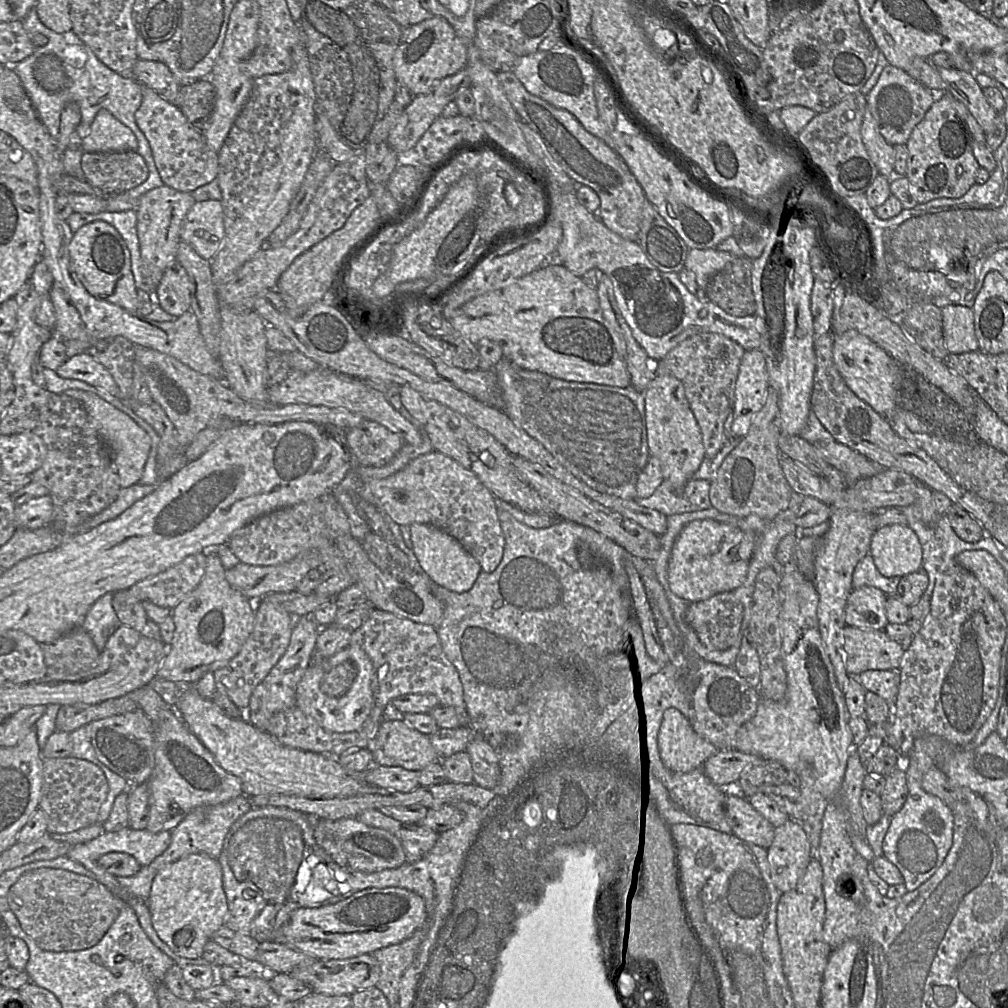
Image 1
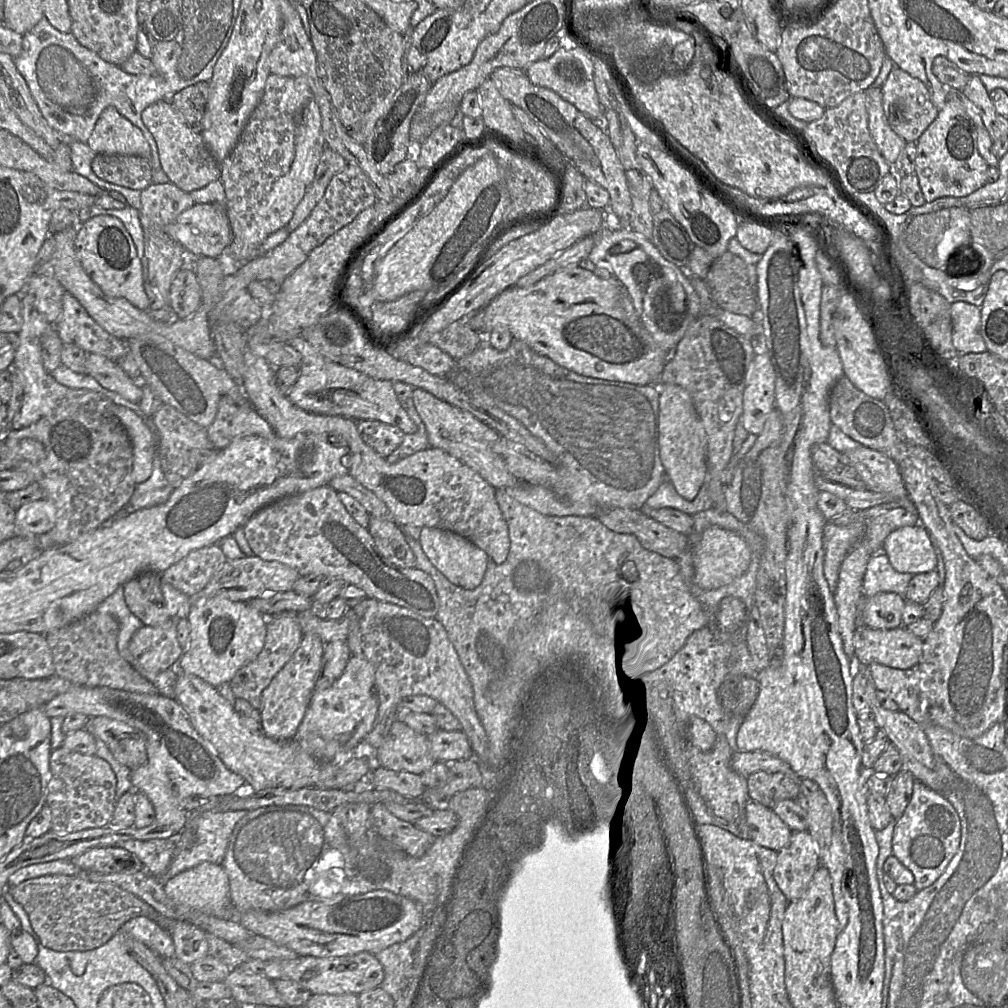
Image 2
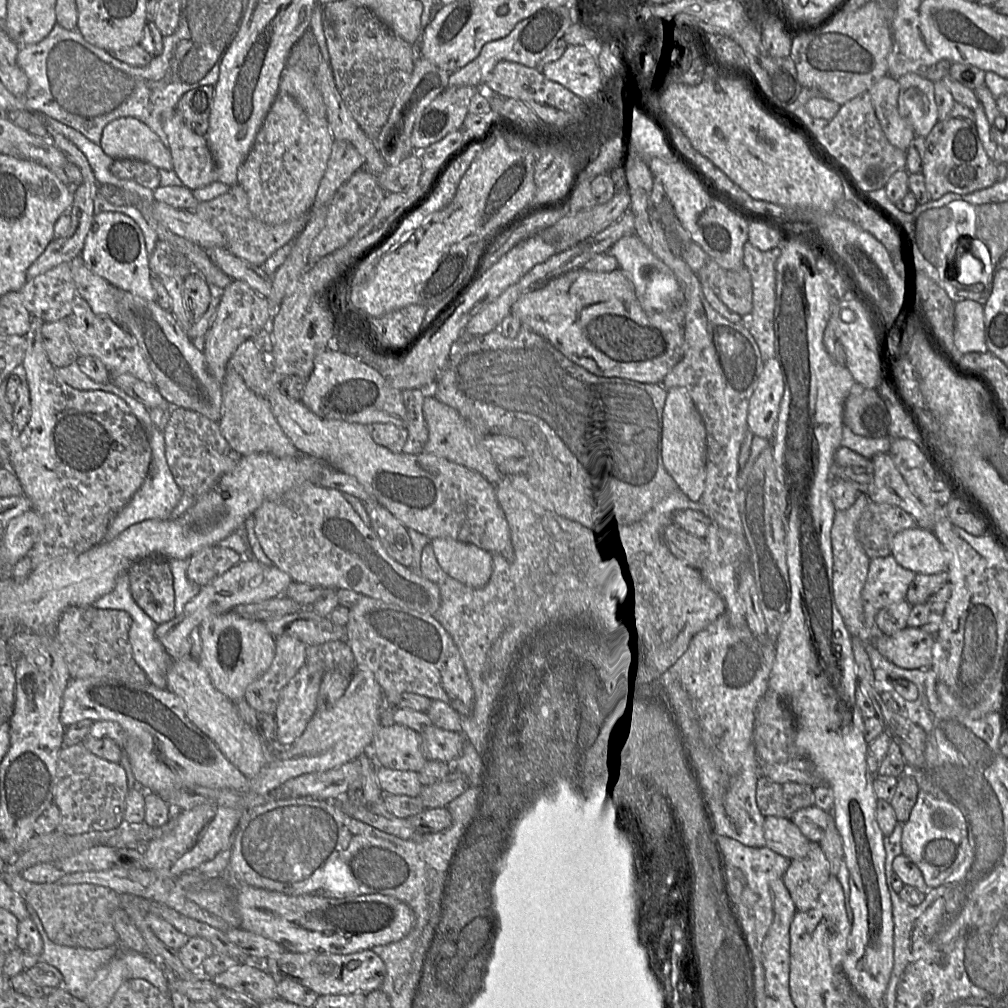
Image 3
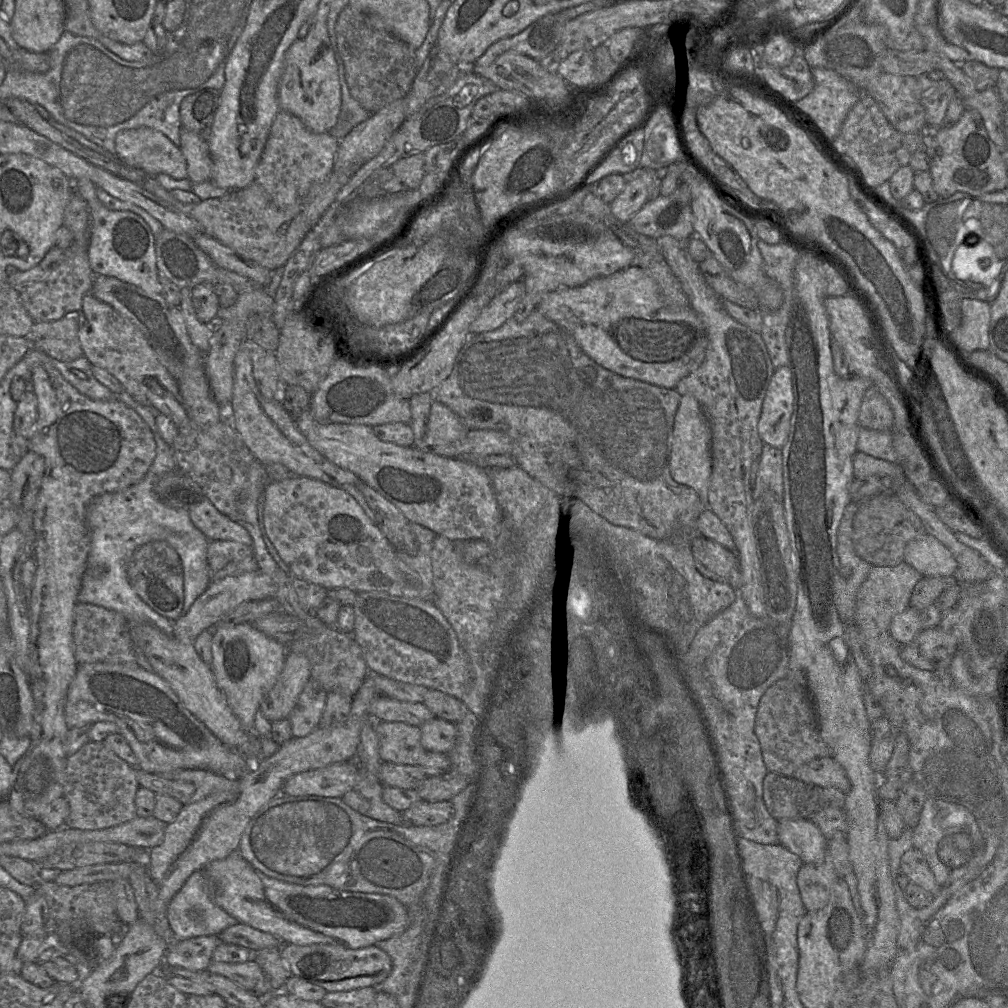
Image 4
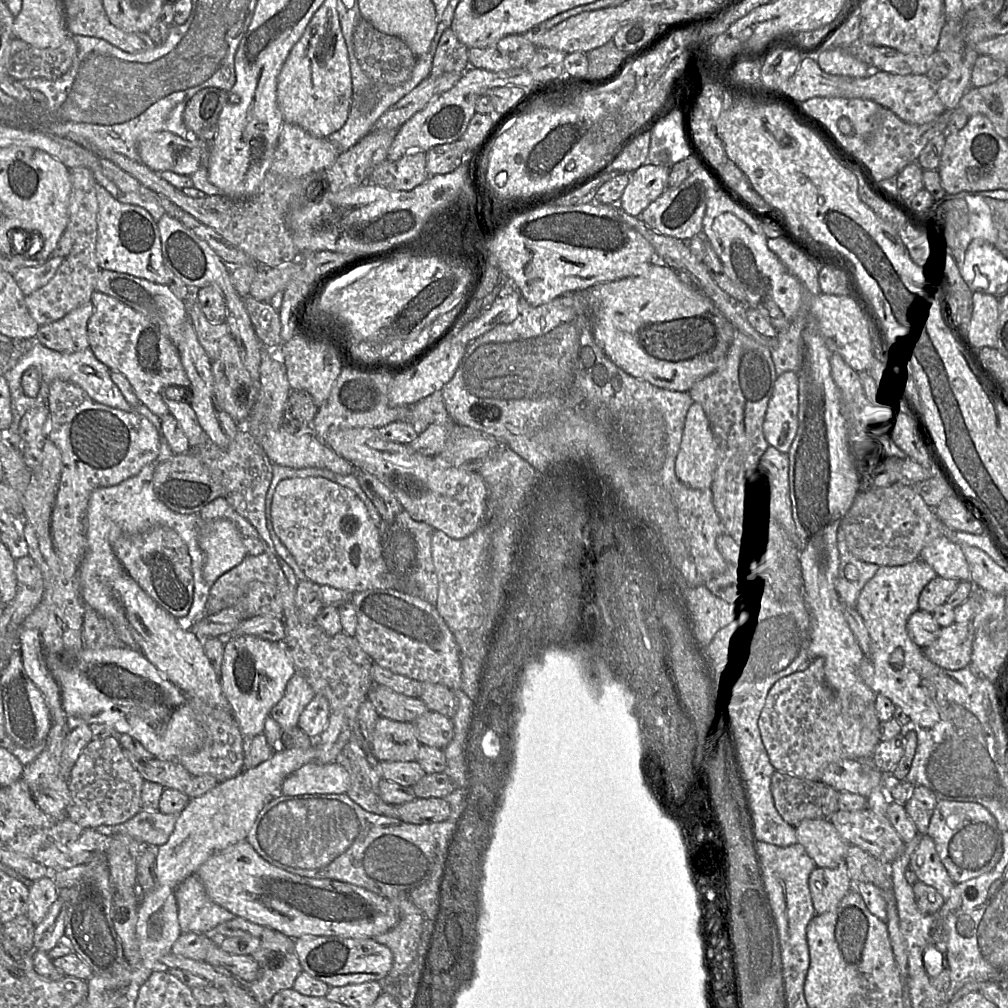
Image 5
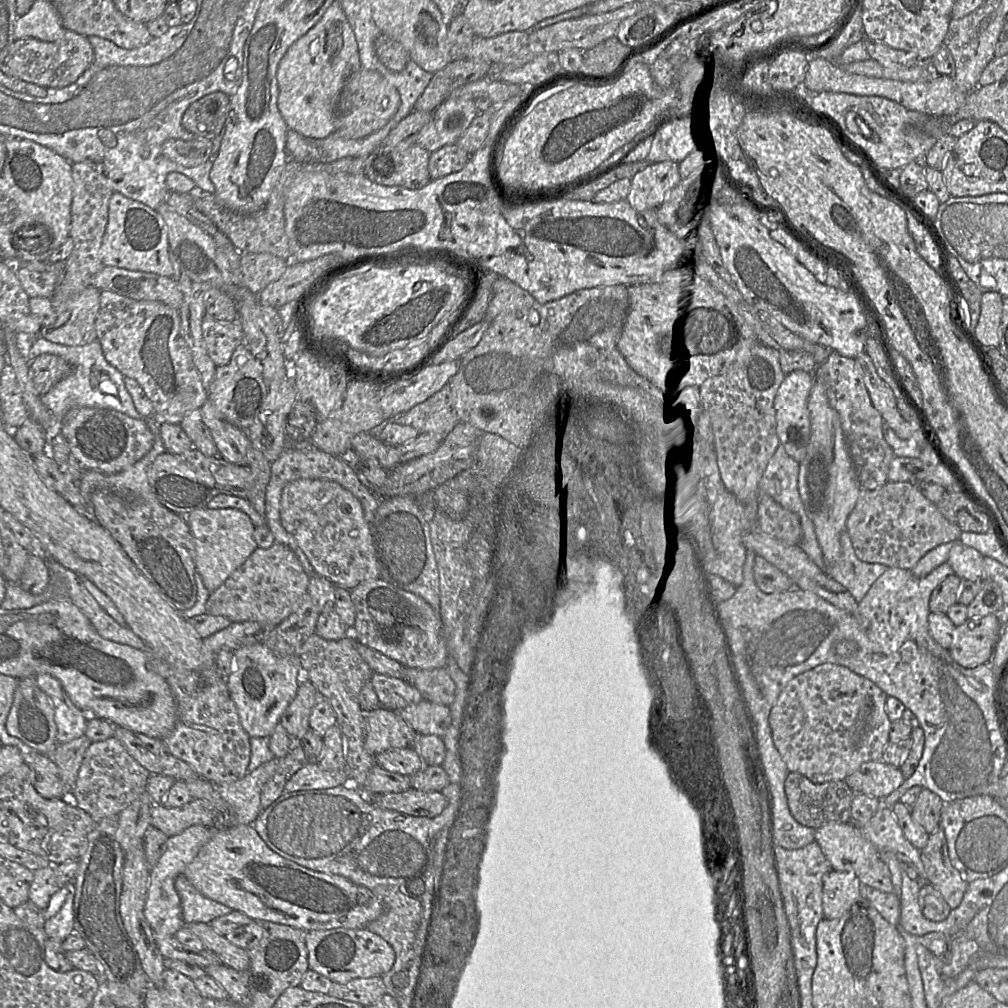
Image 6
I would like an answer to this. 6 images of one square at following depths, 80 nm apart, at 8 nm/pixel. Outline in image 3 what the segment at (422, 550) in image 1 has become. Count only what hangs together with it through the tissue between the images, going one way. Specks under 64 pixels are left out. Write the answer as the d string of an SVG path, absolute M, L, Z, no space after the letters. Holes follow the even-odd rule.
M434 538L430 544L439 565L452 578L471 588L481 588L489 580L492 573L490 552L451 538Z

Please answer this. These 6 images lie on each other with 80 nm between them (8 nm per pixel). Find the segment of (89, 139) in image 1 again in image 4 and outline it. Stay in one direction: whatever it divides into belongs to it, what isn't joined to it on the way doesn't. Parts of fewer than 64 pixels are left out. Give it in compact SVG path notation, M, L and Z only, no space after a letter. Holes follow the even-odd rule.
M142 127L120 132L116 136L113 153L125 165L141 169L148 176L164 173L176 179L187 178L186 161L179 146L154 129Z

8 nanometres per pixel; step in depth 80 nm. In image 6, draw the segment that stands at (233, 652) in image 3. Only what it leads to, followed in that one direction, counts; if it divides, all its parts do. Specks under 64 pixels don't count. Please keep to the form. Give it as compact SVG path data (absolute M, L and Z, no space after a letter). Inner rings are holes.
M257 643L234 651L234 667L225 679L245 732L250 738L269 738L297 694L301 670L295 658L279 656Z

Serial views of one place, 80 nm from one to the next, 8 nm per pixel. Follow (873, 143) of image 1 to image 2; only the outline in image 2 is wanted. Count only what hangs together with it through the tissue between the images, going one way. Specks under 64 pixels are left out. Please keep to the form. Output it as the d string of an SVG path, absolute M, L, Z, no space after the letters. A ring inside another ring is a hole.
M870 87L866 93L870 134L881 155L897 170L899 156L907 142L897 135L888 123L883 108L881 87Z

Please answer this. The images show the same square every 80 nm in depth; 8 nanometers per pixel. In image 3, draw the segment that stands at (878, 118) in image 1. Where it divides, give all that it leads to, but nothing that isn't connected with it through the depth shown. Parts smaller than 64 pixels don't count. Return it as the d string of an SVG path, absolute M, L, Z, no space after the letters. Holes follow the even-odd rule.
M907 73L899 77L897 81L900 86L898 98L900 114L911 123L916 136L926 137L939 121L934 82L928 80L922 74L916 73Z

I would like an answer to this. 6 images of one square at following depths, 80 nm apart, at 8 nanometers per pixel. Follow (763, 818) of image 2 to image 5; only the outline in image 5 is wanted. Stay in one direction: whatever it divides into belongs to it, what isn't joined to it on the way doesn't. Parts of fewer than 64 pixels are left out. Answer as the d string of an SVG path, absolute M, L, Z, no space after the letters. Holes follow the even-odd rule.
M827 819L804 820L796 829L797 843L802 845L817 867L836 868L844 863L850 844L845 842Z

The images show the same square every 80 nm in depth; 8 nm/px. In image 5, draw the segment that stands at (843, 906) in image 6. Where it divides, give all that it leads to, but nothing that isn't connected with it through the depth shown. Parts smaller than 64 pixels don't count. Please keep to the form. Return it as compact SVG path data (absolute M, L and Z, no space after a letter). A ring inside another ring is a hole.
M845 863L836 868L816 867L808 883L817 915L834 910L854 884Z

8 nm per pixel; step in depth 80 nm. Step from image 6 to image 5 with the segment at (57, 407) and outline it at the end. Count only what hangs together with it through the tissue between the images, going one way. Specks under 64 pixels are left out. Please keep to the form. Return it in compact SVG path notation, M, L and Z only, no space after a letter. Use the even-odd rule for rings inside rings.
M32 341L31 348L21 357L21 359L9 370L13 375L21 374L23 377L26 370L34 367L38 370L41 378L40 395L38 399L47 403L49 395L49 385L55 379L71 382L80 387L93 401L120 409L126 412L134 411L133 407L125 400L119 388L113 383L110 377L110 369L101 363L92 350L88 347L82 351L74 353L60 353L51 350L39 342Z

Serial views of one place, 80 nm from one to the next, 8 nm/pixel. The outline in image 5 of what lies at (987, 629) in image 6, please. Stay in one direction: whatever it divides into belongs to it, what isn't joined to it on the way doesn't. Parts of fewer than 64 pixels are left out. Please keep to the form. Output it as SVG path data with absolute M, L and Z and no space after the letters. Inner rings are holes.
M972 622L953 623L941 627L939 635L929 646L922 648L931 662L947 670L959 670L971 661L974 628Z

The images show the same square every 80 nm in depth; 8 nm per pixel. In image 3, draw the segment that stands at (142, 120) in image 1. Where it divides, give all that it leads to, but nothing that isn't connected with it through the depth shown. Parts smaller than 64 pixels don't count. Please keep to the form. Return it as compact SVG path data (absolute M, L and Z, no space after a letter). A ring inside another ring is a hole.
M173 113L163 124L167 137L167 146L172 158L172 171L189 190L205 187L216 181L216 167L212 154L207 146L205 136L200 136L188 128L178 113Z

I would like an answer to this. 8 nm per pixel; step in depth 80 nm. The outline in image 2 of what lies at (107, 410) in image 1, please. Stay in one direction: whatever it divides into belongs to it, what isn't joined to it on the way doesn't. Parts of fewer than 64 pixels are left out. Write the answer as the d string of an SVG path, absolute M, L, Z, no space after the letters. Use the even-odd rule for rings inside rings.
M114 403L114 414L124 427L132 446L132 479L136 485L151 475L153 460L157 455L155 438L144 420L136 413Z

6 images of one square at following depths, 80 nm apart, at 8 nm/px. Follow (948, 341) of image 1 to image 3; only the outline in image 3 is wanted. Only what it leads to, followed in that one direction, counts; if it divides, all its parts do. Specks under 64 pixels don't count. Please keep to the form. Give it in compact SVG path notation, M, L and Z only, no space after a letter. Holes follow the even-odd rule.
M963 300L955 303L954 344L962 353L985 353L984 306Z

